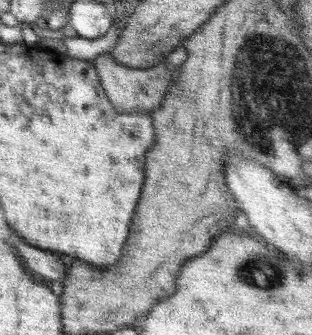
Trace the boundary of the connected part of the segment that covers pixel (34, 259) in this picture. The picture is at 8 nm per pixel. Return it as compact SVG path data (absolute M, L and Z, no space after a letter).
M20 237L16 239L16 249L28 271L36 272L51 281L64 280L68 260L56 258L53 252L34 249L28 243L24 243Z

